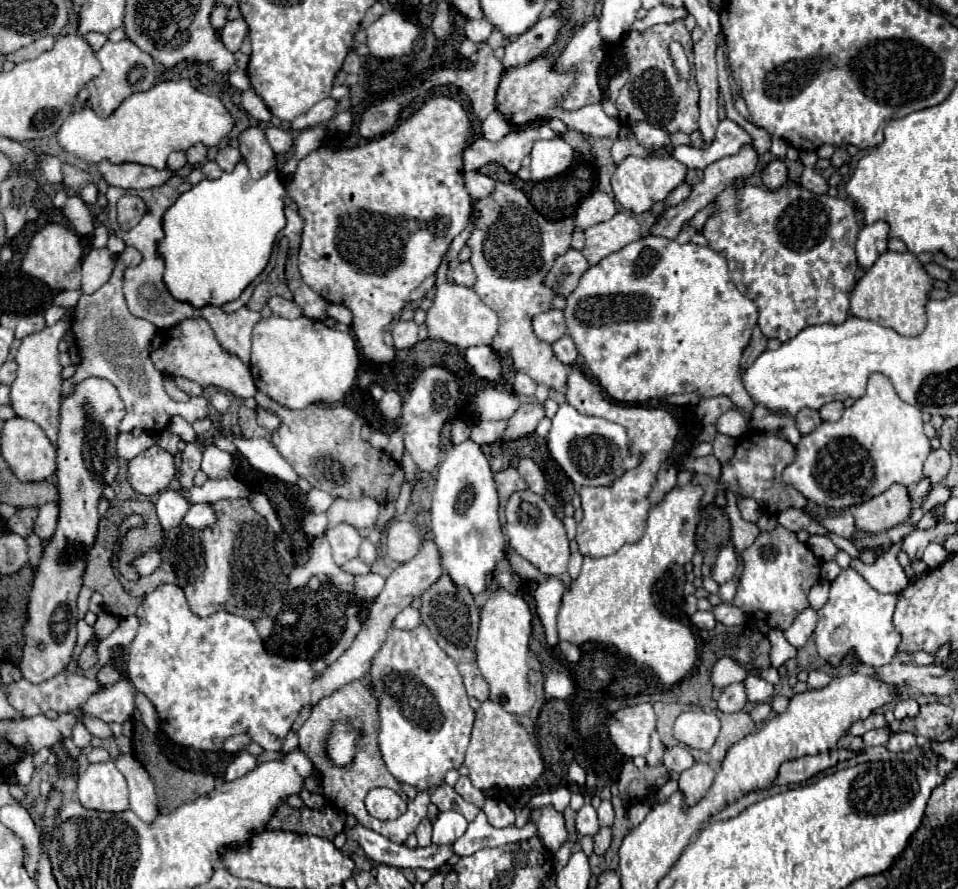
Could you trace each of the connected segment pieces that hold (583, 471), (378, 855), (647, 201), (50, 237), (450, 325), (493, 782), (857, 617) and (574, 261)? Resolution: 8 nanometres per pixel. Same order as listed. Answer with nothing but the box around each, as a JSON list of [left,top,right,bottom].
[[546,402,638,488],[344,824,454,870],[612,156,686,214],[22,224,83,290],[426,280,498,348],[464,700,544,790],[814,570,900,668],[544,248,590,296]]

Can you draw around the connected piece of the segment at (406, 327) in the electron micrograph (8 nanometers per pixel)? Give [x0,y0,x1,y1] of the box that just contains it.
[392,320,418,350]

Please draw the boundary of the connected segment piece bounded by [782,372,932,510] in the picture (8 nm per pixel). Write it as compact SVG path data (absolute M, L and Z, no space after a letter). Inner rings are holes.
M874 372L868 380L866 394L858 398L850 408L846 408L844 416L838 422L834 424L822 422L812 434L802 436L796 448L798 458L782 472L782 480L800 490L808 500L816 504L826 504L828 508L836 510L846 510L854 504L870 500L880 492L888 490L892 484L904 484L904 486L918 484L924 478L922 474L924 460L932 450L930 440L926 438L922 426L924 426L922 412L916 406L910 406L904 400L900 400L894 386L884 374Z

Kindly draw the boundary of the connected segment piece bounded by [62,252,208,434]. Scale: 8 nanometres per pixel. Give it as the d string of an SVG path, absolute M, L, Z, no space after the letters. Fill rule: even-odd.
M120 252L116 256L116 268L110 276L110 282L104 284L98 292L94 294L82 294L74 320L72 320L72 330L76 336L76 346L80 350L82 362L76 370L76 374L62 384L62 398L70 396L74 386L80 380L86 380L90 376L106 378L118 388L120 398L126 404L126 416L122 418L118 430L120 432L132 432L132 428L142 428L146 432L160 434L172 416L182 416L190 424L194 420L206 418L208 416L208 402L206 398L190 398L188 402L174 402L166 392L164 392L164 378L162 372L158 372L150 360L150 342L156 334L156 326L144 318L136 318L130 314L126 308L126 300L122 294L122 272L128 266L140 264L142 254L140 252Z

